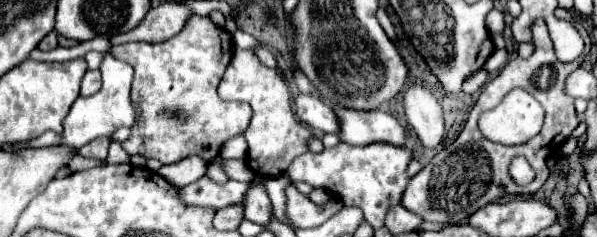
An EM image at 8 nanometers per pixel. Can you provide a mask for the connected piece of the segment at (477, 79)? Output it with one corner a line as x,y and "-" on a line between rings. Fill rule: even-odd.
482,68
482,70
478,70
476,74
472,74
472,76
470,76
470,78
464,82
462,90
464,90
466,94
474,94
474,92
478,92
478,90
484,86
486,78
488,78
488,72

